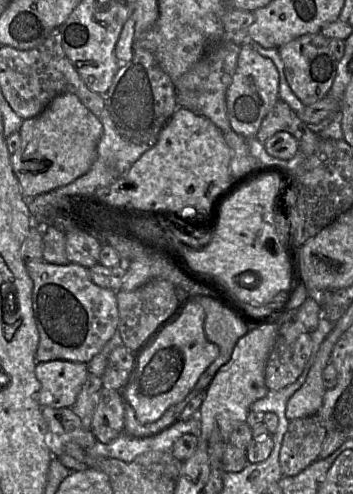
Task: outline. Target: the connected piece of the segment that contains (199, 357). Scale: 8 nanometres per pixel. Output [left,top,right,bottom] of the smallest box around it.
[121,302,219,425]

